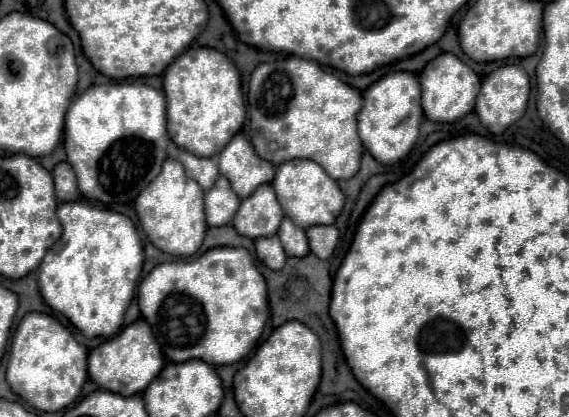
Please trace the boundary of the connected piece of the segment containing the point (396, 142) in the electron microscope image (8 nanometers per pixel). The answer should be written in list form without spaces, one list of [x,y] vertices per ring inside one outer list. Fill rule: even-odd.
[[[405,71],[389,73],[381,81],[373,83],[367,91],[363,91],[363,99],[365,103],[361,113],[357,115],[357,121],[359,137],[365,150],[381,165],[395,165],[403,161],[419,137],[419,127],[423,120],[421,89],[417,75]]]

